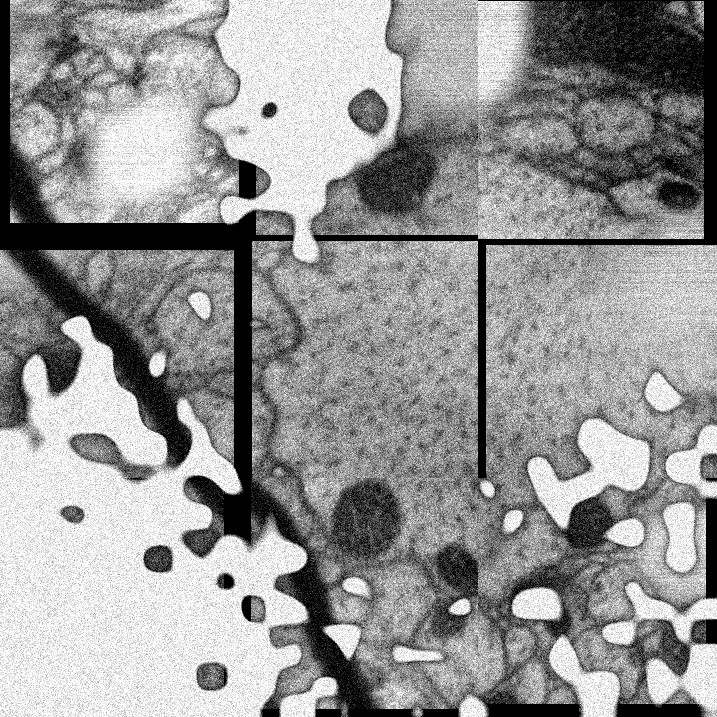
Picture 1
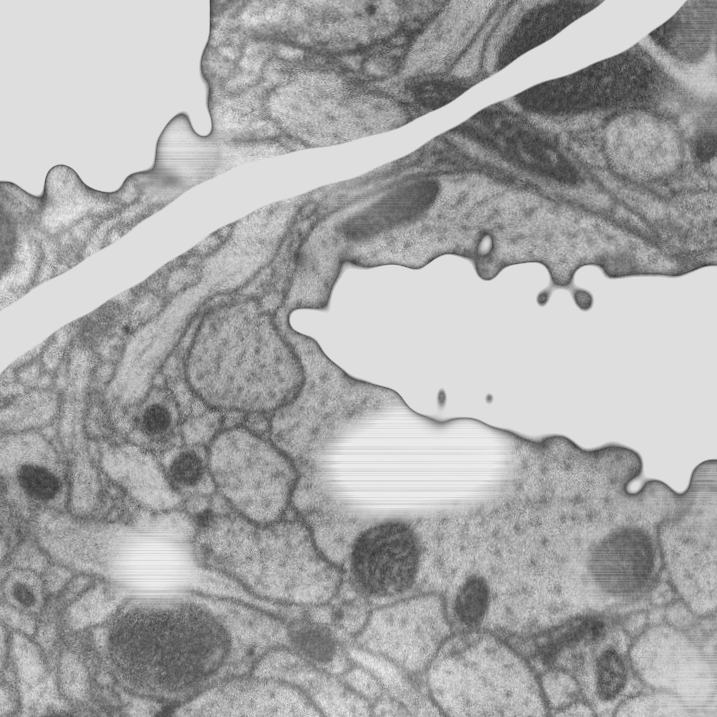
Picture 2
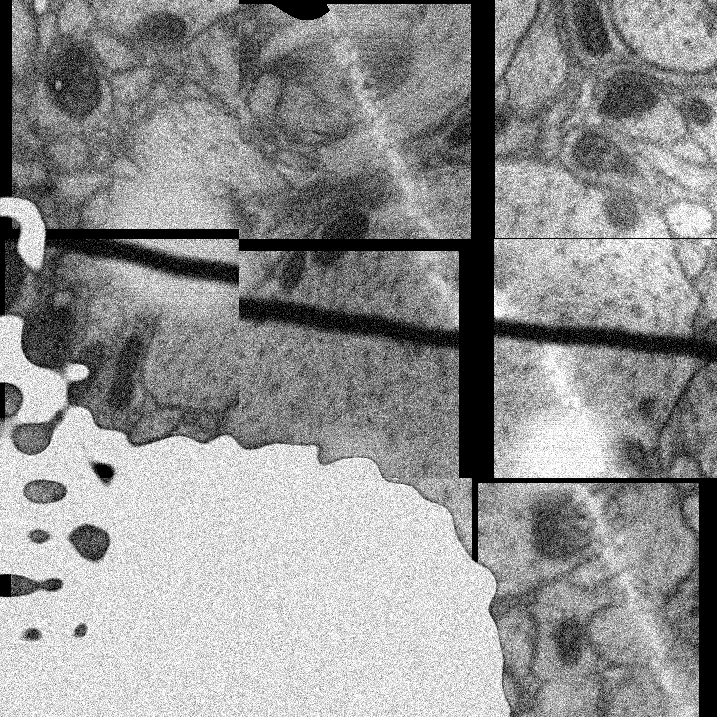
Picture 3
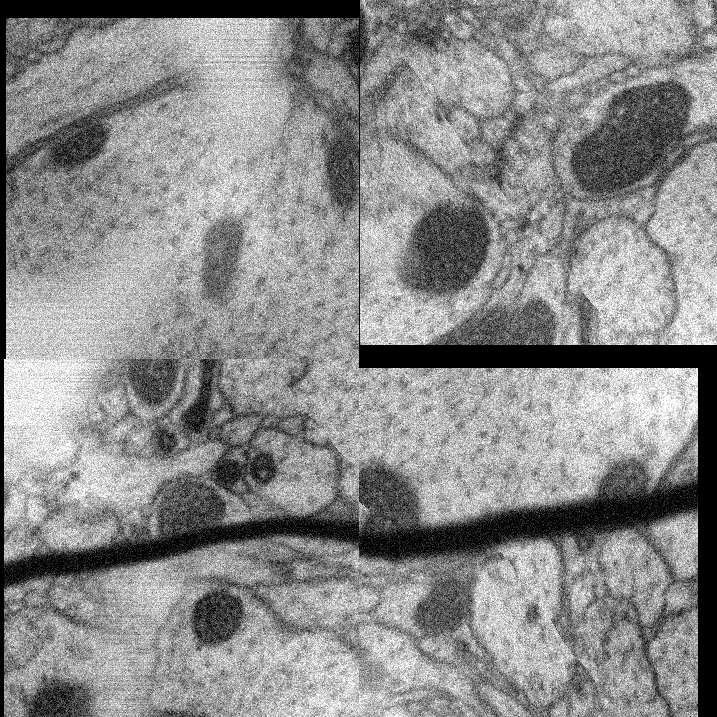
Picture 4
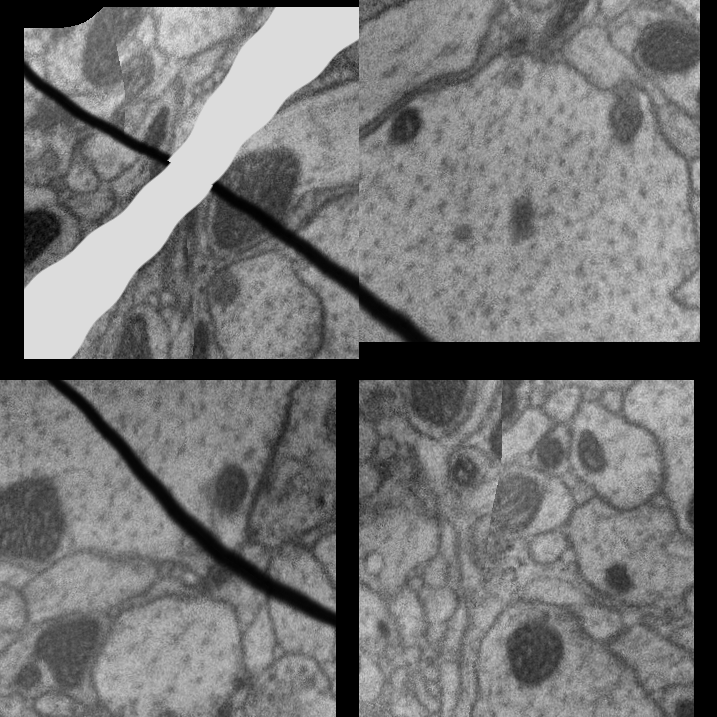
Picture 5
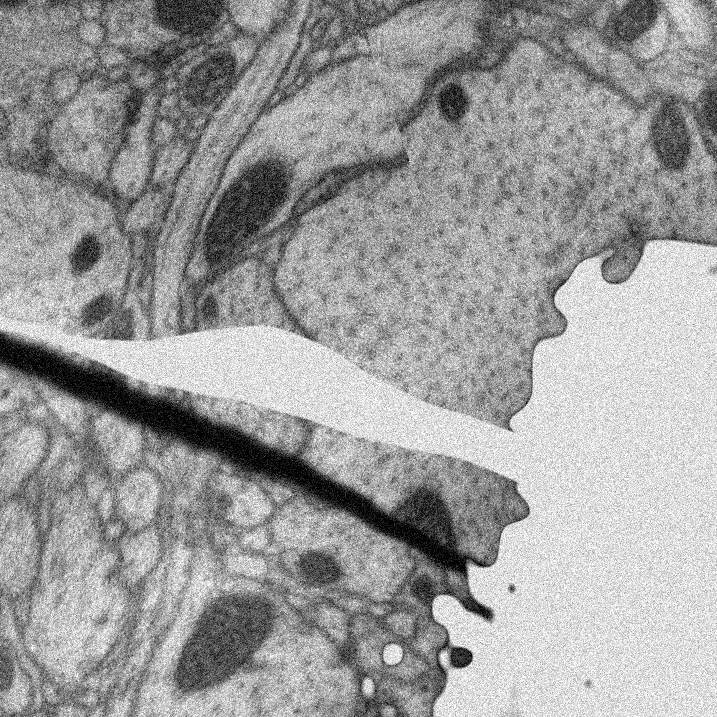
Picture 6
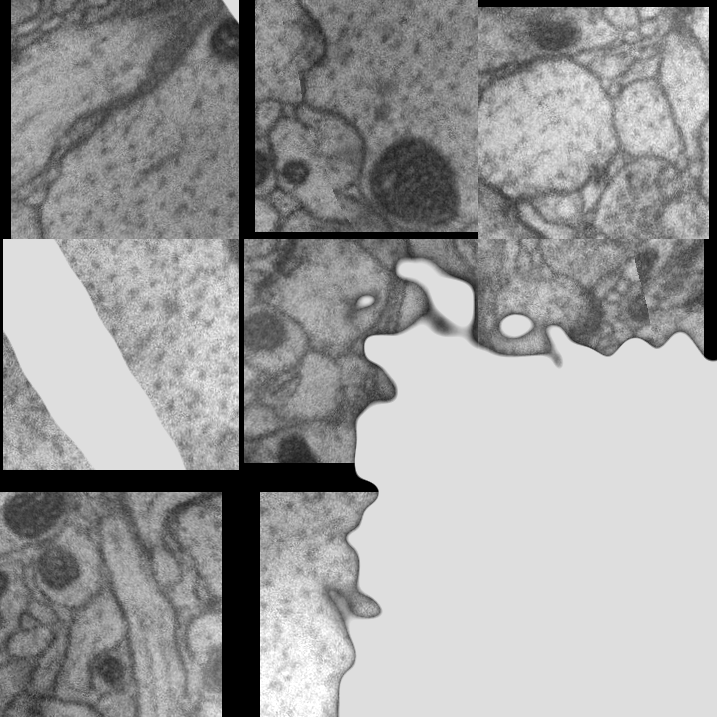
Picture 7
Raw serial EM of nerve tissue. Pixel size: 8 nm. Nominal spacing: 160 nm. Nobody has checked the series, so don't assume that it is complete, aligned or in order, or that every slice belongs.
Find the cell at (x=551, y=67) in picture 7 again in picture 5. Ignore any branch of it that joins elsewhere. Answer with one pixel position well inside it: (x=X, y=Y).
(x=173, y=664)

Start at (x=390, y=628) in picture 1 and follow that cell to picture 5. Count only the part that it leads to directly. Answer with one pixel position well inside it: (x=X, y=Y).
(x=80, y=583)

